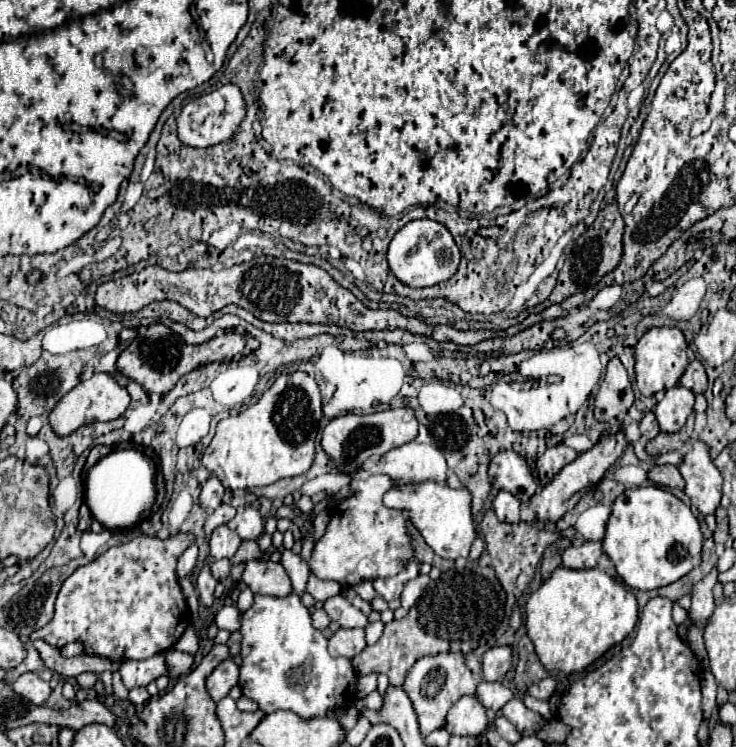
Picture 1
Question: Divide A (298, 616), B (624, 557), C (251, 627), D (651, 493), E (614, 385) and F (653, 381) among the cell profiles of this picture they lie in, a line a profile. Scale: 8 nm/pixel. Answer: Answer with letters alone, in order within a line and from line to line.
A C
B D
E
F

